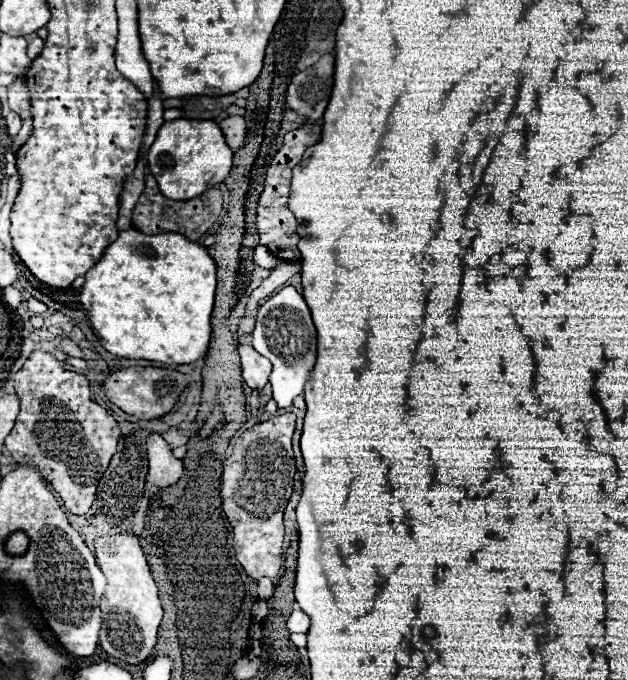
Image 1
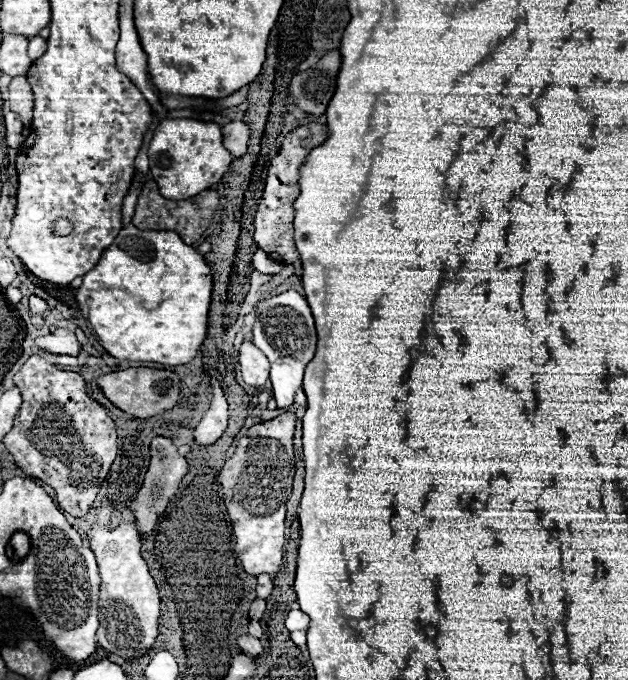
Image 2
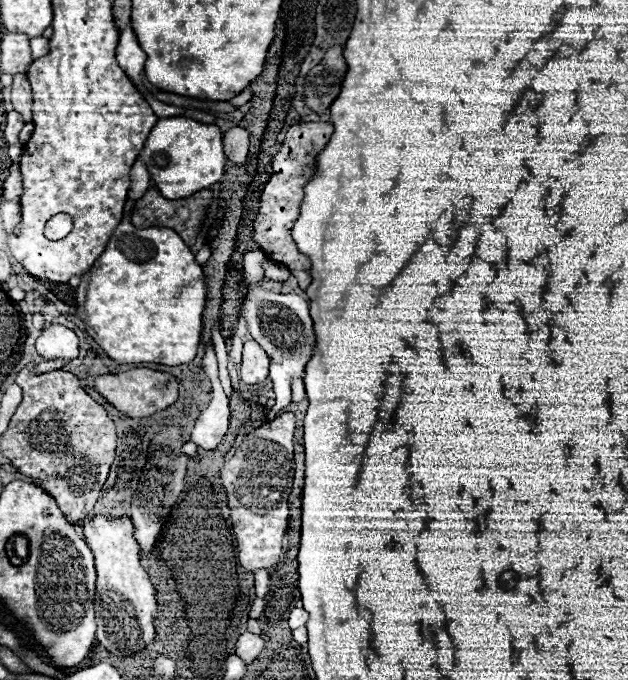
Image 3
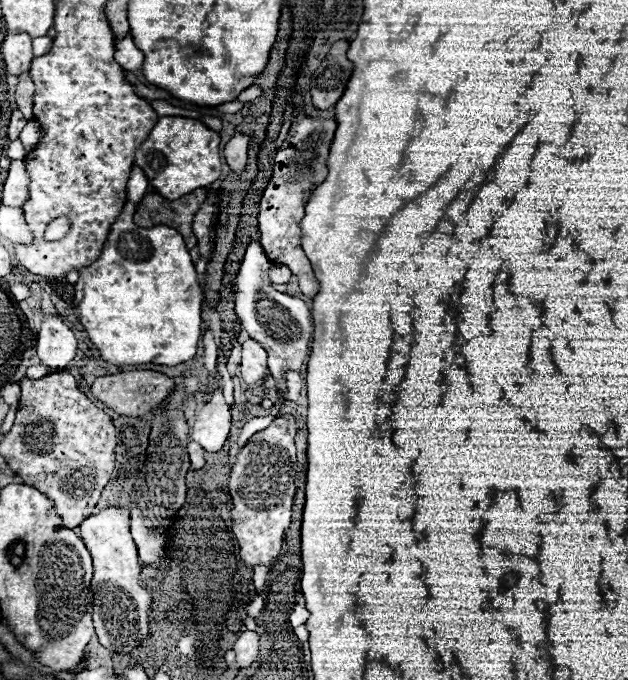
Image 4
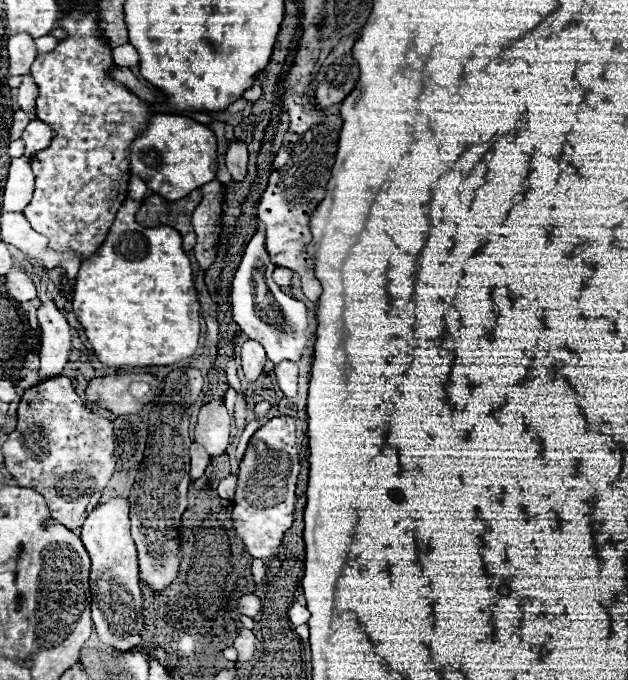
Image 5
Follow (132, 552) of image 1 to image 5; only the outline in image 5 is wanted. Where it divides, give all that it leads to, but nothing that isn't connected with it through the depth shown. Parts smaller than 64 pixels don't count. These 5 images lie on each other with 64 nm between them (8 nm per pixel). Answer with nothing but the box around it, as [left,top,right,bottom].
[80,498,144,652]

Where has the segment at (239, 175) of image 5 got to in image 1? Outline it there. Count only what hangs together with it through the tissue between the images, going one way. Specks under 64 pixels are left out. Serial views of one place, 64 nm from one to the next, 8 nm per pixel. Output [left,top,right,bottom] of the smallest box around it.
[220,116,246,150]

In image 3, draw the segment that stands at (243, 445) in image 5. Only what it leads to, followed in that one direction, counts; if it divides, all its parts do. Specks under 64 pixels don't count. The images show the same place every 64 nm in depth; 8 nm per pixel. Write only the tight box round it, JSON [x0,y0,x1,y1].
[244,250,316,434]

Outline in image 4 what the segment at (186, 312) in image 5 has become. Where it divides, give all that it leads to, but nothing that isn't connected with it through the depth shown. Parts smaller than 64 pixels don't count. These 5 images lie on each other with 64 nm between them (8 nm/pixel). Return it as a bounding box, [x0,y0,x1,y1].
[74,202,202,366]

